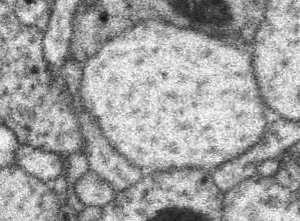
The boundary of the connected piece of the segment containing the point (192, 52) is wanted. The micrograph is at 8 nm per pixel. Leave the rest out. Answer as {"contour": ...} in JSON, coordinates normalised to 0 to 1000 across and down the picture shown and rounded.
{"contour":[[[477,90],[347,190],[320,244],[283,285],[277,353],[267,367],[277,480],[283,480],[283,498],[297,498],[327,557],[340,611],[367,638],[367,652],[380,656],[380,679],[407,697],[407,710],[447,756],[463,765],[487,756],[503,765],[507,783],[553,778],[573,765],[667,765],[703,778],[740,742],[793,719],[850,652],[860,652],[880,606],[887,561],[907,529],[893,484],[880,489],[883,466],[867,443],[867,398],[853,380],[847,299],[833,290],[840,244],[827,235],[827,217],[833,217],[833,199],[813,199],[787,163],[680,163],[667,136],[620,136],[620,127],[600,127],[600,118],[540,100],[540,90]]]}

